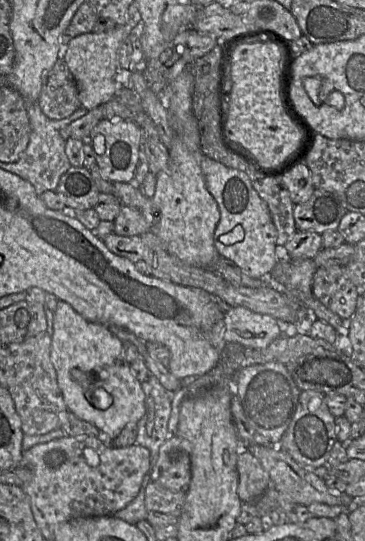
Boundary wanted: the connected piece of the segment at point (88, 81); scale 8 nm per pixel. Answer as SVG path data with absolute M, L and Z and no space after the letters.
M142 20L132 28L128 24L116 25L102 33L84 33L72 38L67 44L63 60L72 74L77 88L78 98L83 108L91 110L113 99L119 91L119 74L117 51L122 42L132 33L141 36L144 24Z

